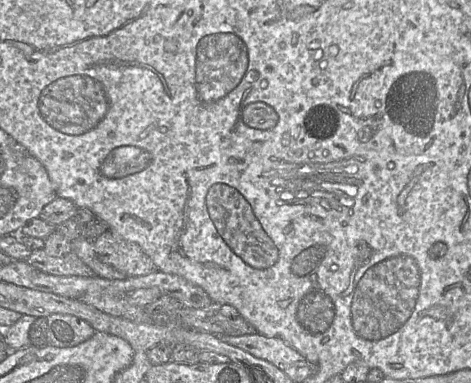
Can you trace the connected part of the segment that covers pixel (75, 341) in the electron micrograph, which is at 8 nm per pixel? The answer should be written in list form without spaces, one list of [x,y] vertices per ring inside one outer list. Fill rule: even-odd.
[[[51,314],[46,317],[49,345],[76,346],[93,336],[95,329],[85,320],[70,314]]]

